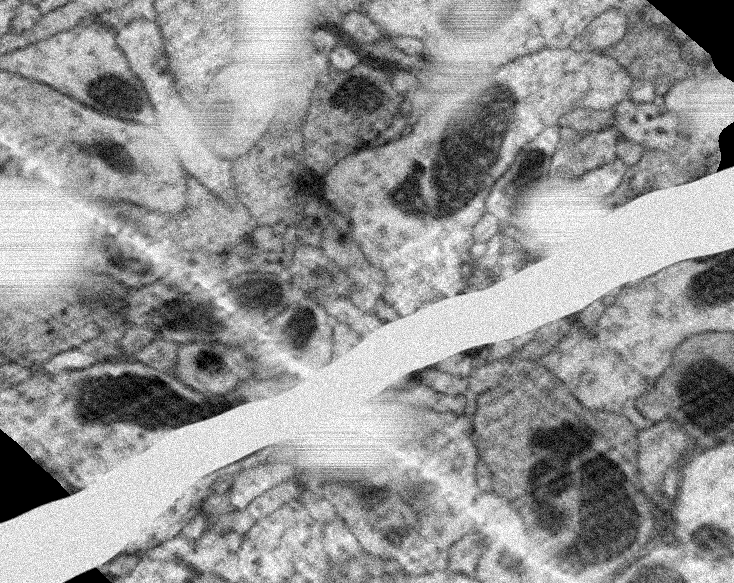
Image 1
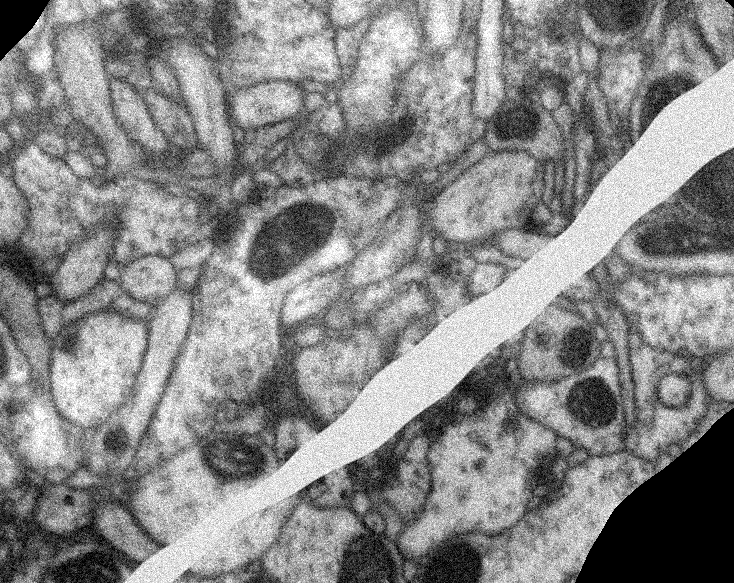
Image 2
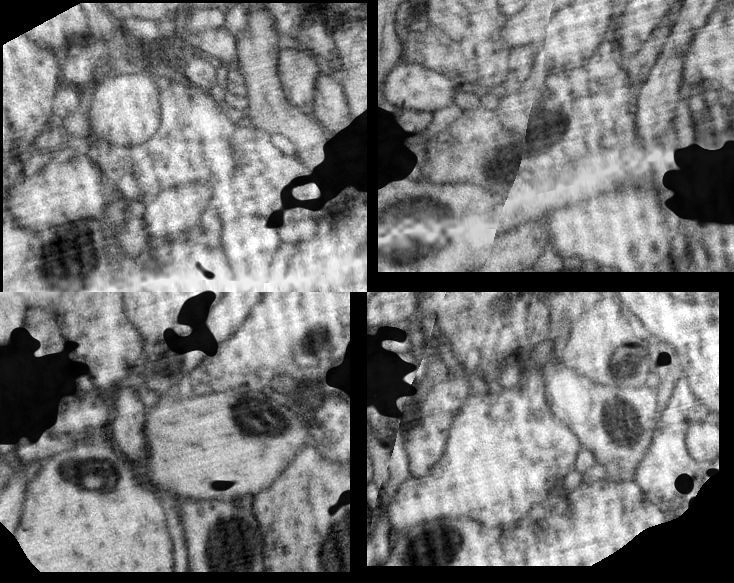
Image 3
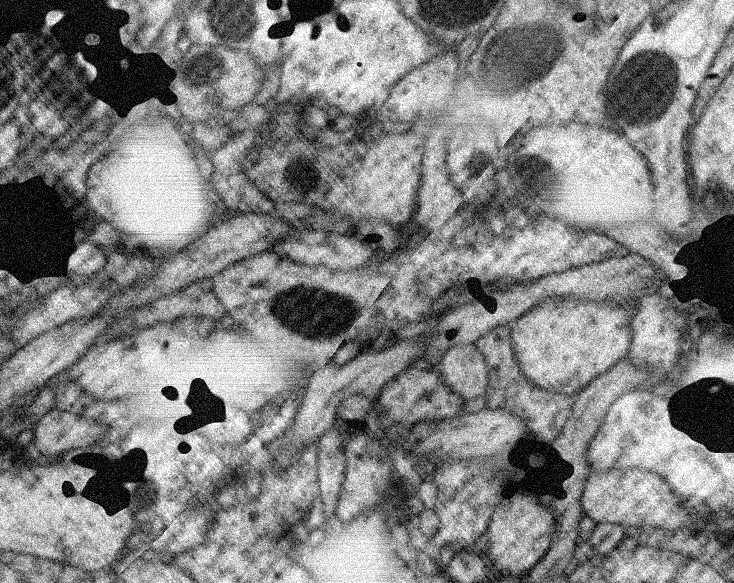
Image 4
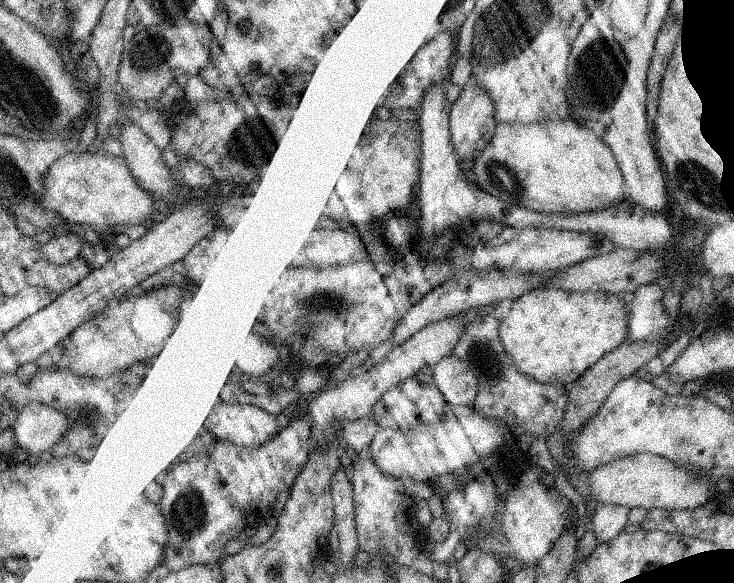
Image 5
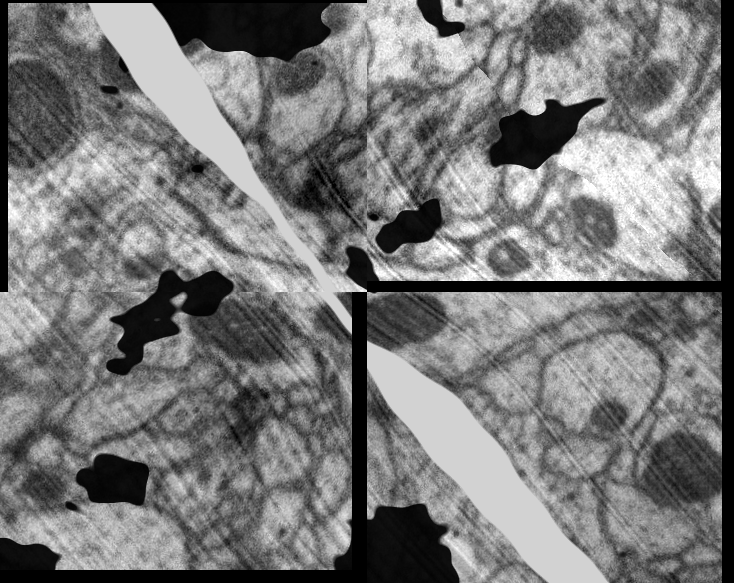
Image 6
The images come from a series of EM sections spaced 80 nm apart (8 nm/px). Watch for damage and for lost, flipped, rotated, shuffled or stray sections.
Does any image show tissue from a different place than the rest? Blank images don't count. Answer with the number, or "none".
1

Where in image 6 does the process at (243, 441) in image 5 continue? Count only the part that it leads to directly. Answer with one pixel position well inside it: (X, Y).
(281, 456)

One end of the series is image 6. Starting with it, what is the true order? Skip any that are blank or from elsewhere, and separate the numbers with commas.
6, 3, 2, 4, 5

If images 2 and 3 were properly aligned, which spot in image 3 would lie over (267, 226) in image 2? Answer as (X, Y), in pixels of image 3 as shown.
(386, 209)

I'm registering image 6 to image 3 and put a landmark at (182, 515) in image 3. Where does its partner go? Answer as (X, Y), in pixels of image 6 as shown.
(677, 142)

